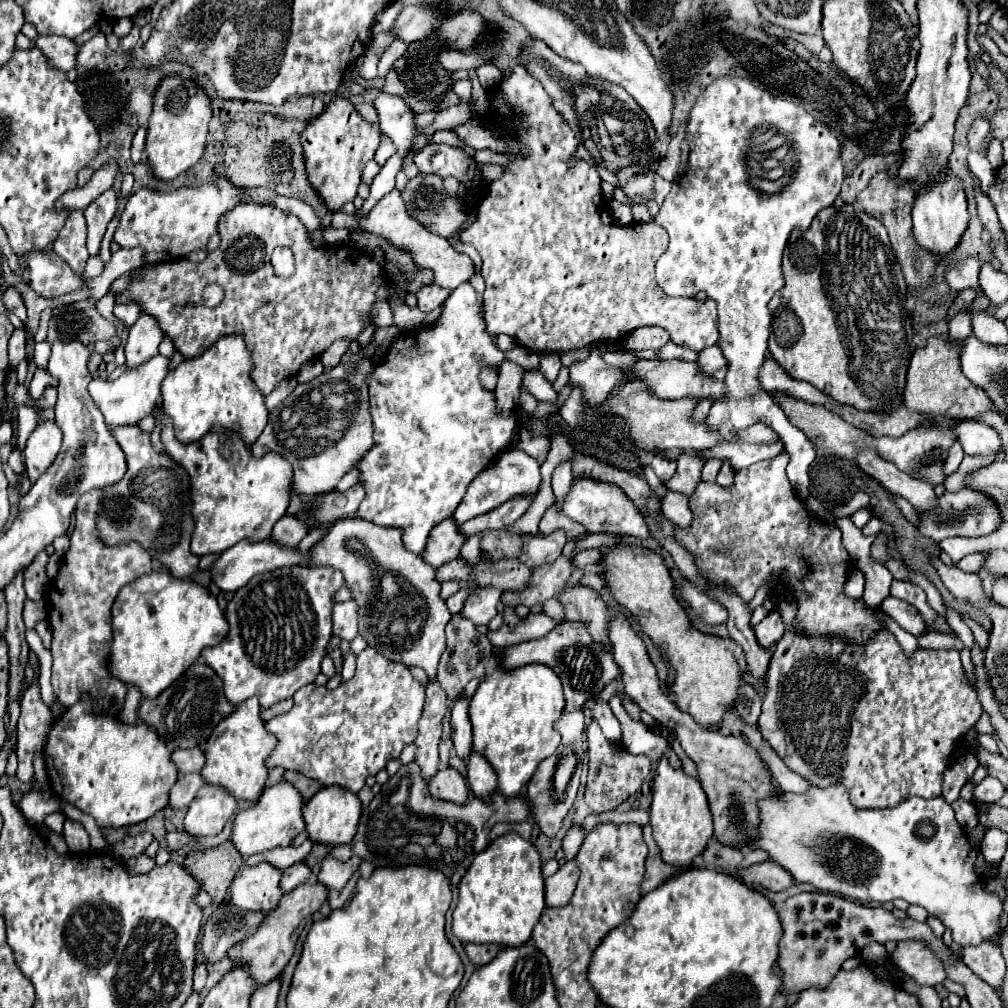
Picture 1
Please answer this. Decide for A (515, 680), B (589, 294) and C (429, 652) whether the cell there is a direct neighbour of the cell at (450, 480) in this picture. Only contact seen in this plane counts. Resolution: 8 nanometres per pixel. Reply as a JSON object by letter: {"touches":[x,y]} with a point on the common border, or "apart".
{"A":"apart","B":{"touches":[486,328]},"C":{"touches":[390,526]}}

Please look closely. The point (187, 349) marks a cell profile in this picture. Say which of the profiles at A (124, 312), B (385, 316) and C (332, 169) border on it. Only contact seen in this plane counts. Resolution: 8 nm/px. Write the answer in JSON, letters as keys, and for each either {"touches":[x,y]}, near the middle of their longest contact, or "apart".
{"A":{"touches":[133,301]},"B":{"touches":[369,310]},"C":"apart"}

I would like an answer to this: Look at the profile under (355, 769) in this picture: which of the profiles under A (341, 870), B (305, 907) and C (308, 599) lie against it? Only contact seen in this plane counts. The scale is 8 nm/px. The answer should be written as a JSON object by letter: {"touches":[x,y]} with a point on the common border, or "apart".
{"A":"apart","B":"apart","C":{"touches":[301,687]}}

